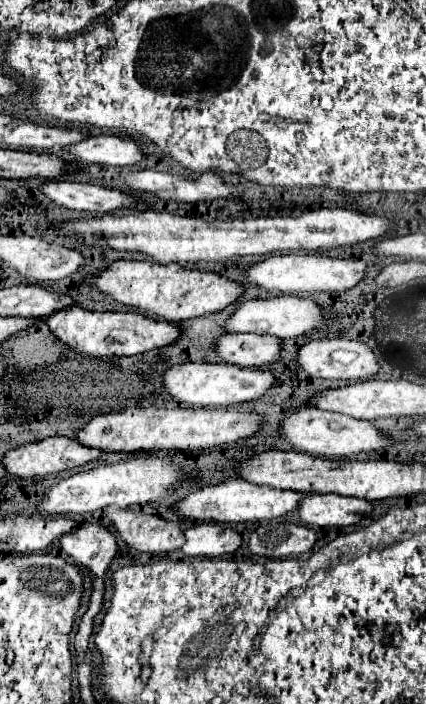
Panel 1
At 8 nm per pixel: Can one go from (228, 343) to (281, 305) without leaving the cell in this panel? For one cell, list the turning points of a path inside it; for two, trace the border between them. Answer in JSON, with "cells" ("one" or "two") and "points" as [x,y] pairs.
{"cells":"two","points":[[224,333],[232,334],[238,332],[248,332],[260,334],[261,336],[271,335],[280,338],[282,341]]}

